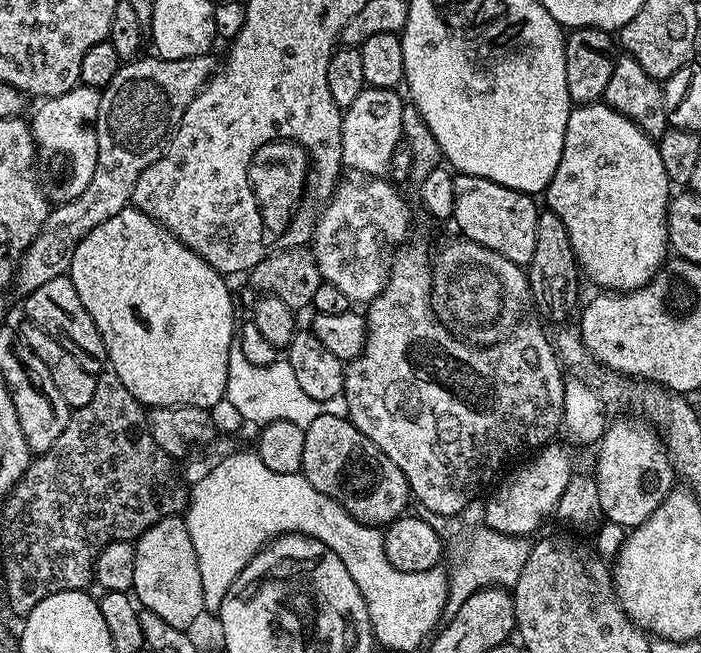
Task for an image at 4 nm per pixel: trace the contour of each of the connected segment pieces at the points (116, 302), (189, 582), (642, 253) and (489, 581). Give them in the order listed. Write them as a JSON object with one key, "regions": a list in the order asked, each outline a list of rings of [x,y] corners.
{"regions":[[[[135,206],[123,208],[118,214],[114,214],[114,218],[106,218],[106,222],[94,226],[94,230],[90,230],[90,234],[86,234],[86,238],[82,238],[82,242],[78,242],[78,246],[74,250],[70,275],[78,290],[78,298],[82,298],[82,306],[86,306],[90,318],[94,318],[94,326],[98,326],[98,330],[102,334],[110,371],[119,378],[122,386],[126,386],[126,390],[130,390],[130,394],[134,394],[134,398],[141,406],[147,406],[149,409],[198,407],[209,410],[216,402],[225,397],[230,346],[234,339],[234,329],[238,324],[238,320],[232,317],[233,293],[228,290],[221,273],[213,270],[198,254],[190,251],[167,228],[160,227],[156,221],[151,220],[145,212],[139,212]]],[[[165,514],[154,526],[150,526],[135,541],[133,554],[133,584],[131,591],[140,599],[139,607],[146,612],[153,612],[162,620],[175,628],[185,630],[205,612],[202,602],[202,577],[198,575],[198,558],[194,554],[194,542],[190,542],[190,530],[184,525],[179,515]]],[[[603,102],[581,103],[573,107],[566,122],[562,158],[546,189],[547,211],[562,218],[577,261],[588,267],[593,280],[604,290],[631,290],[647,284],[670,252],[667,208],[670,181],[662,166],[660,145],[621,112]]],[[[463,515],[444,518],[451,525],[451,529],[444,535],[449,538],[449,542],[445,545],[444,556],[446,560],[450,560],[445,571],[443,604],[450,608],[457,608],[470,594],[477,592],[480,588],[515,587],[521,576],[522,567],[532,553],[533,543],[527,537],[504,536],[480,522],[472,528],[464,528]]]]}

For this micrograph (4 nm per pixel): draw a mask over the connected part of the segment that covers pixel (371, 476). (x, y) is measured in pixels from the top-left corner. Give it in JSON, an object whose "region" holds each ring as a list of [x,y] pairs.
{"region":[[[321,414],[304,429],[304,445],[302,446],[302,474],[322,494],[331,500],[343,504],[357,520],[373,526],[387,526],[405,511],[410,501],[408,483],[386,458],[358,431],[351,420],[335,417],[334,414]]]}

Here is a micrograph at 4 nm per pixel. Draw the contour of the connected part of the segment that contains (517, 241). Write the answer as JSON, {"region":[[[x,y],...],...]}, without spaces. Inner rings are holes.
{"region":[[[457,175],[453,179],[454,208],[452,220],[457,224],[459,235],[473,240],[506,258],[510,262],[527,266],[534,258],[534,242],[540,212],[531,195],[513,188],[490,182],[477,176]]]}

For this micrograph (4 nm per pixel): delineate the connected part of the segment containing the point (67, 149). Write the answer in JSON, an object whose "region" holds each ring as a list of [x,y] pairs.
{"region":[[[77,86],[71,88],[66,94],[61,96],[53,96],[45,99],[44,104],[36,112],[36,117],[31,117],[30,127],[33,136],[36,138],[38,145],[38,160],[42,165],[44,163],[44,172],[42,168],[42,176],[46,181],[47,187],[52,187],[51,195],[57,201],[73,200],[82,194],[82,190],[86,190],[86,186],[90,186],[90,178],[94,178],[94,166],[98,162],[98,138],[96,137],[96,119],[98,118],[98,106],[101,93],[94,88],[86,88]]]}

